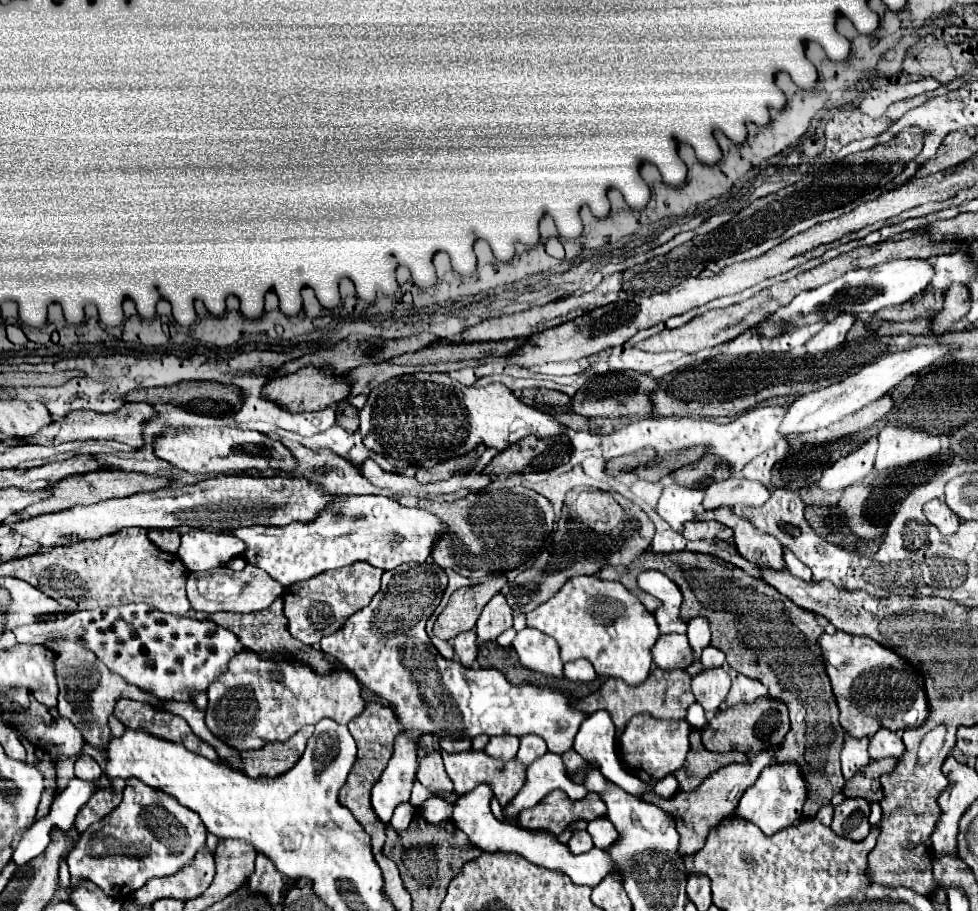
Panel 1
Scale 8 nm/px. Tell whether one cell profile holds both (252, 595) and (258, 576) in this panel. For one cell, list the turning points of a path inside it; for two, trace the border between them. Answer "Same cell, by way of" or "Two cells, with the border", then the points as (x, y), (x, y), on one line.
Same cell, by way of (258, 586)

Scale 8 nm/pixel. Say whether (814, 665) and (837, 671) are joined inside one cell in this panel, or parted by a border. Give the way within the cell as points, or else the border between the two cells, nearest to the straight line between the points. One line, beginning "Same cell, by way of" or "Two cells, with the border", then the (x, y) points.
Two cells, with the border (824, 633), (818, 638), (818, 644), (824, 659), (826, 674), (830, 679), (832, 692), (839, 708), (839, 721), (845, 730), (845, 735)

